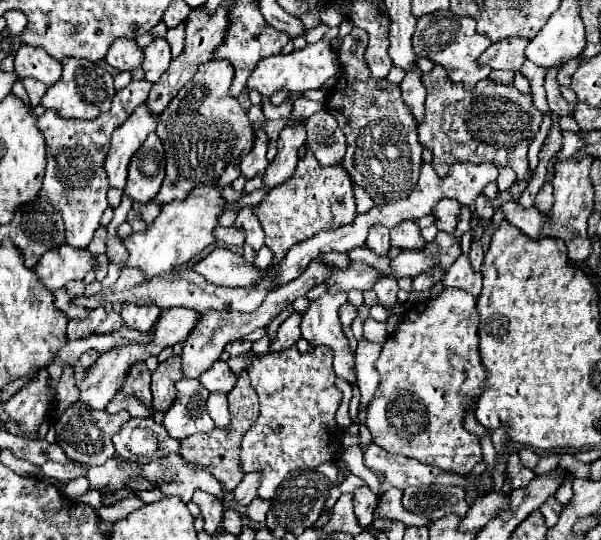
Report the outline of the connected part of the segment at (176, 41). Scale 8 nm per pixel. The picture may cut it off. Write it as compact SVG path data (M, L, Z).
M181 23L177 29L169 29L167 35L165 35L165 39L167 39L169 47L171 47L173 59L179 57L181 51L183 51L183 39L185 39L185 27L183 27L183 25L185 25L185 23Z

